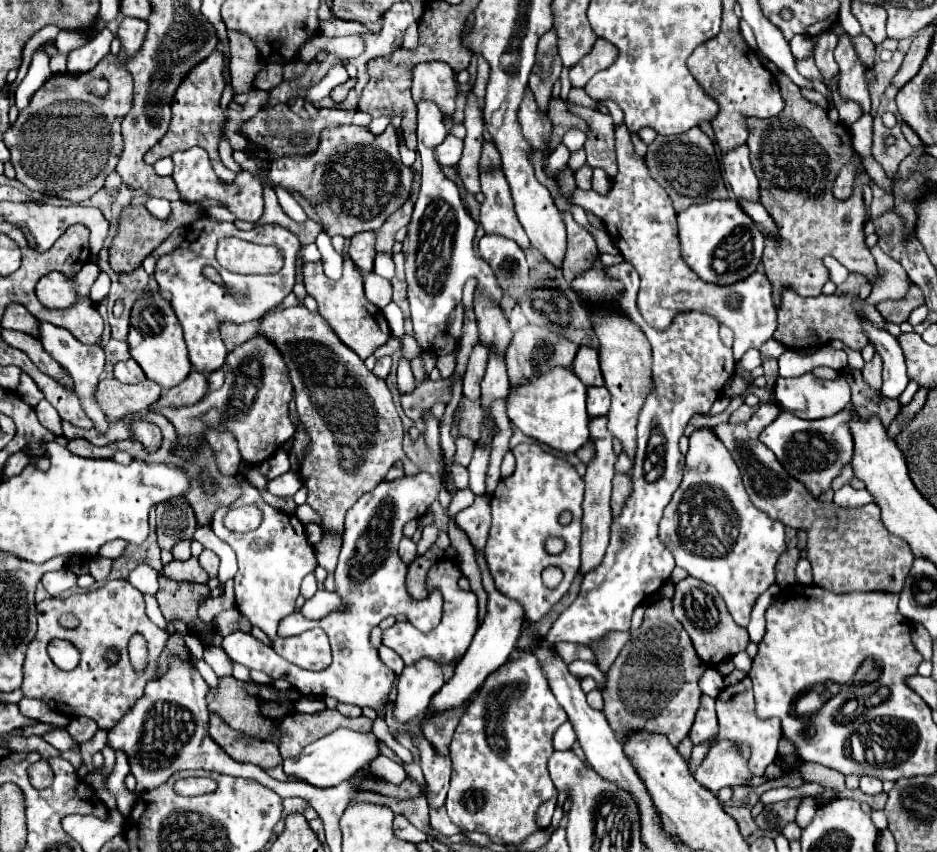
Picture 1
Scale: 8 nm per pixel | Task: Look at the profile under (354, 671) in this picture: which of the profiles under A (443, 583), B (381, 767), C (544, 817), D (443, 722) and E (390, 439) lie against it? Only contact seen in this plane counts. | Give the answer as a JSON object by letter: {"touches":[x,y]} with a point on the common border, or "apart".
{"A":{"touches":[440,615]},"B":"apart","C":"apart","D":"apart","E":{"touches":[344,523]}}

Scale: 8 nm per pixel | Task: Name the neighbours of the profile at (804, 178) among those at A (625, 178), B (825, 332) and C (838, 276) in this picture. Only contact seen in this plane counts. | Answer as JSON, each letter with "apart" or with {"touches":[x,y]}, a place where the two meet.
{"A":{"touches":[771,291]},"B":{"touches":[795,293]},"C":{"touches":[837,261]}}

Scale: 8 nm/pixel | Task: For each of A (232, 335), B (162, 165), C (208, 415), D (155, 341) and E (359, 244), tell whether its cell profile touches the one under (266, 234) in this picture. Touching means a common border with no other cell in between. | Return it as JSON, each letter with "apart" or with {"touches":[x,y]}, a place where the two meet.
{"A":{"touches":[232,322]},"B":"apart","C":{"touches":[224,359]},"D":{"touches":[182,332]},"E":"apart"}

